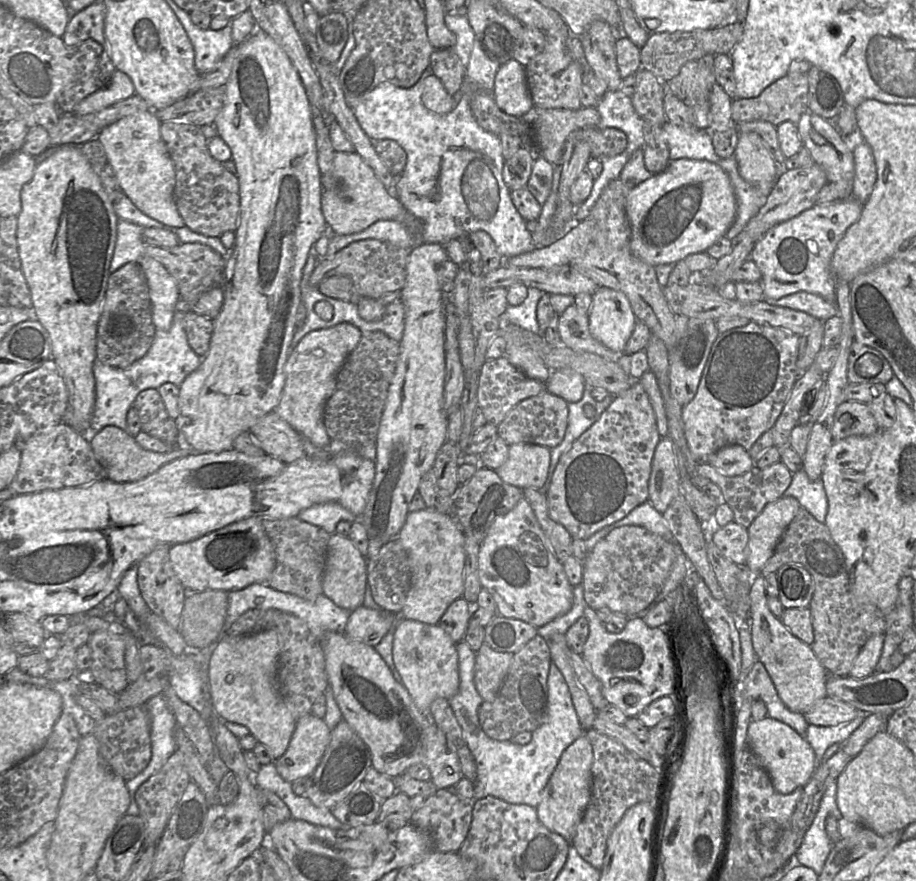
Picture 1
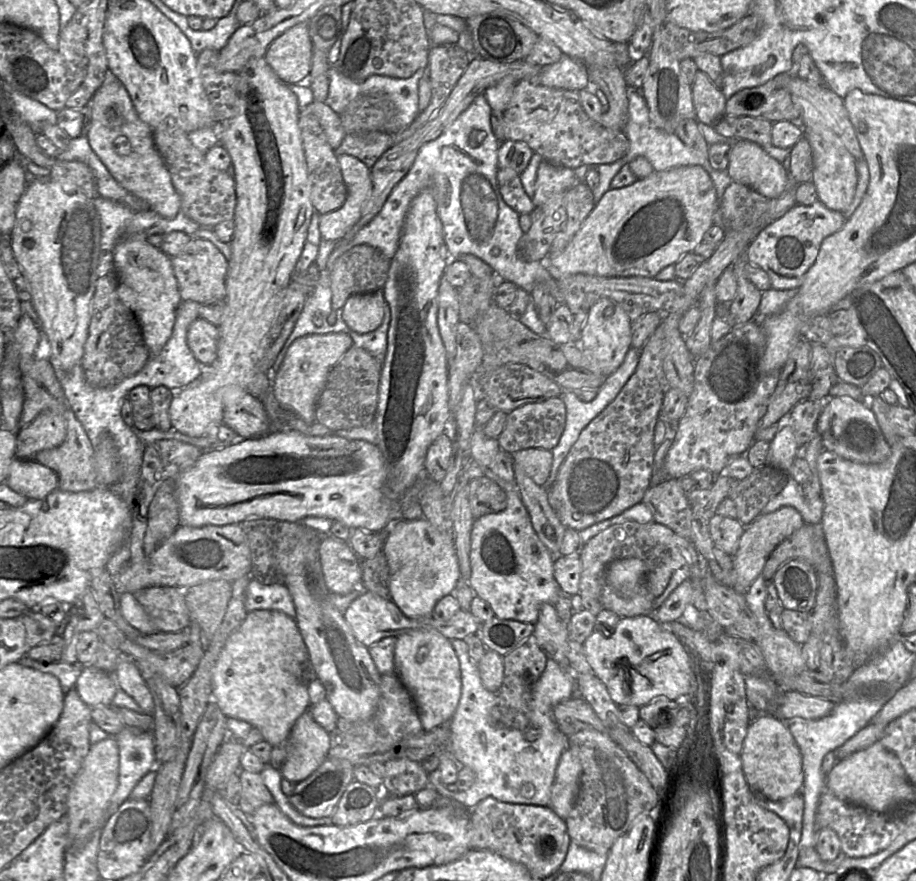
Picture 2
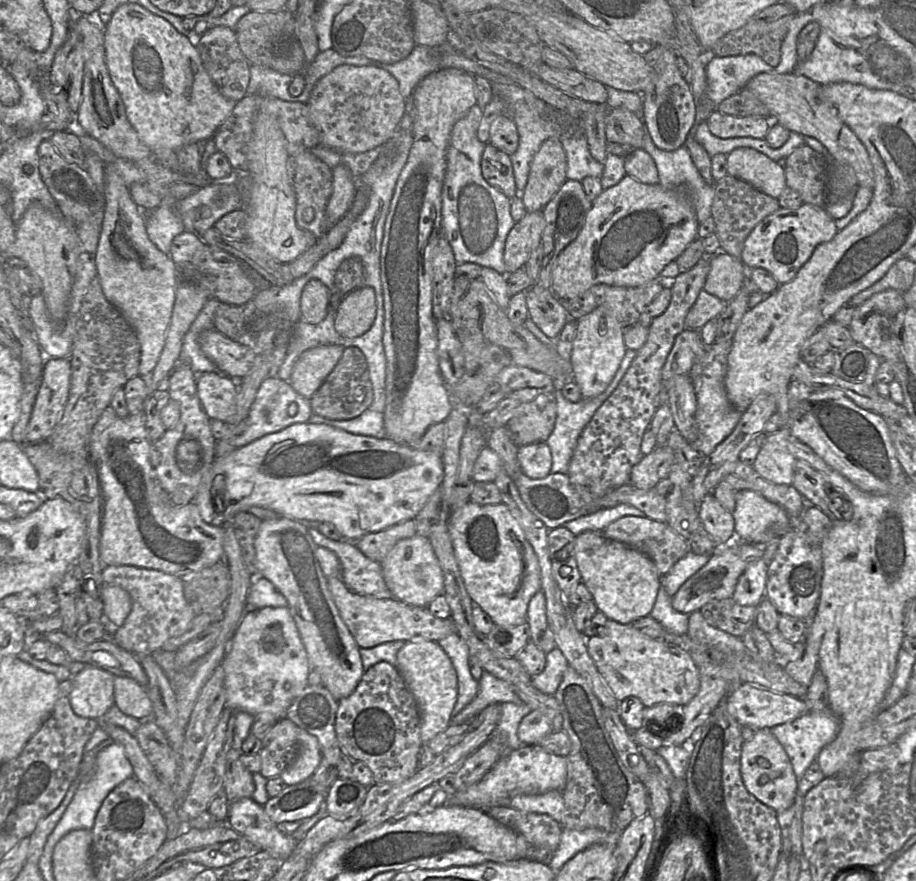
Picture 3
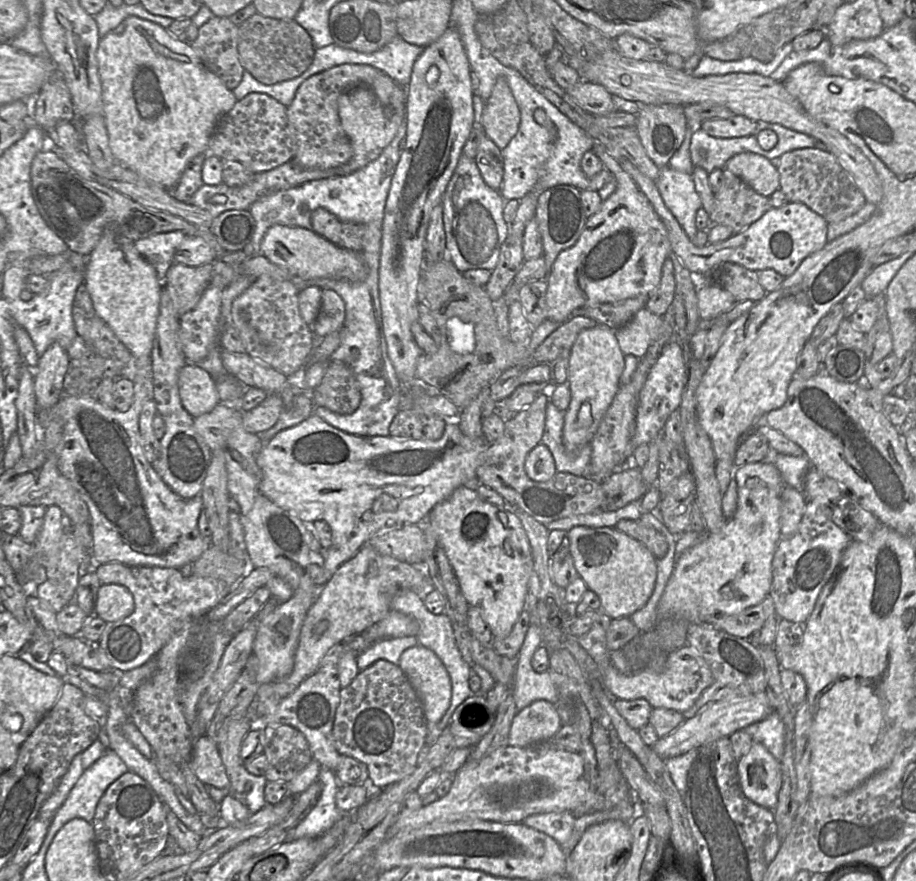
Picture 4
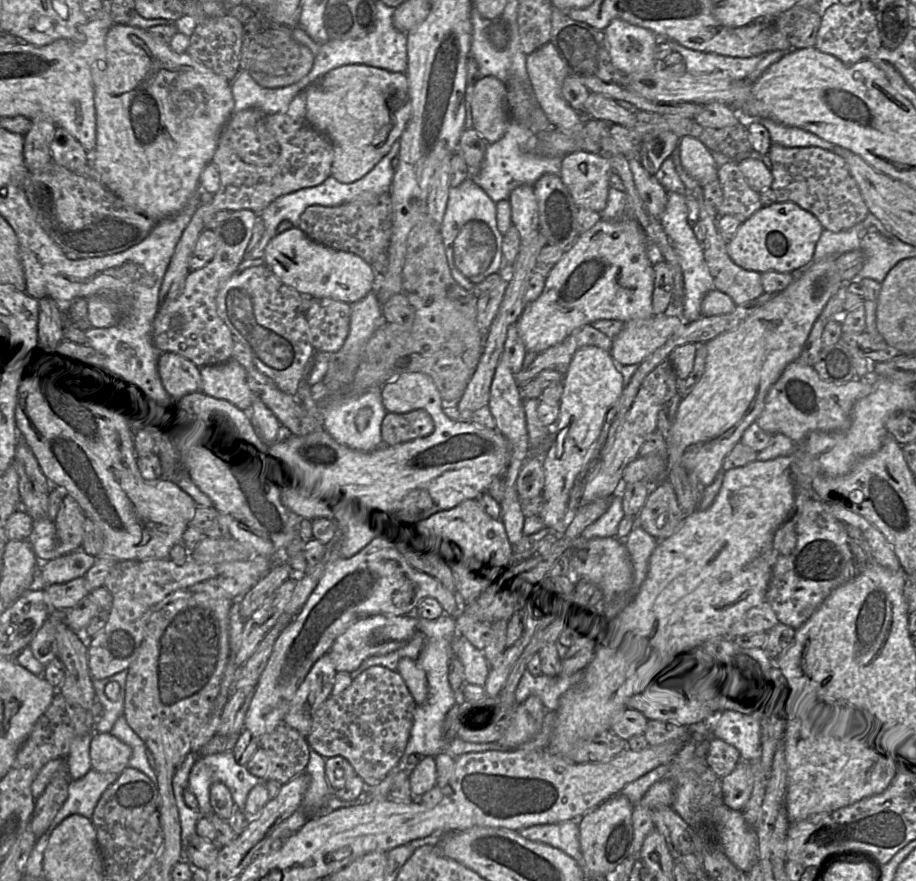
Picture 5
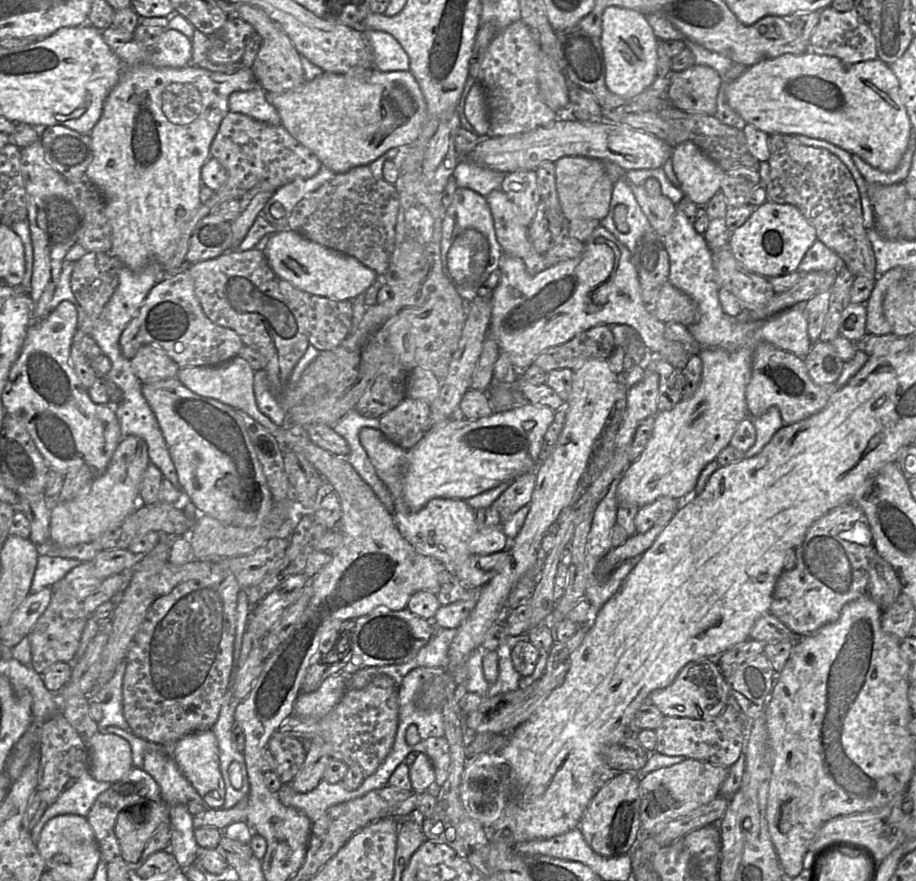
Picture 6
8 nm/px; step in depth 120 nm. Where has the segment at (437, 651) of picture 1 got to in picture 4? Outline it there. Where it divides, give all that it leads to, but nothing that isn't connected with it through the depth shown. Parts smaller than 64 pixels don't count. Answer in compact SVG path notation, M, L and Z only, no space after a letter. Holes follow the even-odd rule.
M417 644L403 652L399 667L422 703L427 727L434 726L451 703L451 680L444 664L432 650Z

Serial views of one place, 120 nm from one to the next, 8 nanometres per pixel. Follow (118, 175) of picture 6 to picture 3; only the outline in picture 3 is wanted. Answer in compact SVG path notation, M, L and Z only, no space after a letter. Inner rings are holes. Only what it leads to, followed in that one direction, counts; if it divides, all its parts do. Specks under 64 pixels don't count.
M137 3L117 7L103 28L105 62L111 81L125 106L126 116L140 140L152 151L179 148L212 138L237 102L223 96L203 67L197 49L168 21Z

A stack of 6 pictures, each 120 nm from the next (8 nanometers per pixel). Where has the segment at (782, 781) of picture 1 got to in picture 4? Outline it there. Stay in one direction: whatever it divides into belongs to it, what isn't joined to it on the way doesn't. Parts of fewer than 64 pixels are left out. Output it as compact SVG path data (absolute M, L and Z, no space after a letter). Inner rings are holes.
M753 742L749 751L738 760L737 774L744 795L766 809L773 810L782 782L782 768L766 747Z

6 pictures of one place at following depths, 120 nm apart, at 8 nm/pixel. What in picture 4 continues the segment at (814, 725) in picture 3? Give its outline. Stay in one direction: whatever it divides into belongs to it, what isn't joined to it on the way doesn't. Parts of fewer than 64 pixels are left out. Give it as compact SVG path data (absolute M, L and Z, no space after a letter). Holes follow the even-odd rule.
M772 712L765 719L742 730L749 734L754 742L763 744L778 761L781 761L784 753L785 725L778 713Z

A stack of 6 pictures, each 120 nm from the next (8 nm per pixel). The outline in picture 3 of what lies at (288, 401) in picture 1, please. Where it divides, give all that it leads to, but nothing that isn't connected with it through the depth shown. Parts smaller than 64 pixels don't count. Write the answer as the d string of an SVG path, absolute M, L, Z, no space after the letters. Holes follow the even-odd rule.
M322 345L304 351L288 380L294 391L310 400L334 370L344 350L340 345Z

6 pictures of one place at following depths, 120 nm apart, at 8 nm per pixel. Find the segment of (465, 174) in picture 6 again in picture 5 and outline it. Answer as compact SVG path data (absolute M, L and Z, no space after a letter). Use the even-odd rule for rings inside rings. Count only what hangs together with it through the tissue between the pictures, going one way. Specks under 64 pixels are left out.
M537 108L532 114L532 127L511 120L504 135L496 142L488 143L481 167L477 173L470 176L487 195L496 203L508 199L510 193L521 185L534 186L544 174L559 175L561 171L561 156L543 156L528 150L529 141L538 133L552 127L544 111Z

